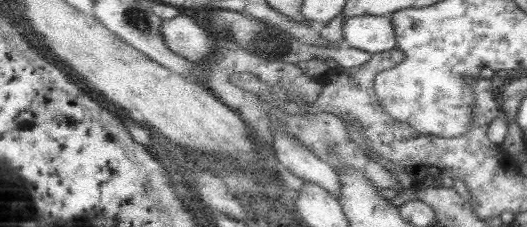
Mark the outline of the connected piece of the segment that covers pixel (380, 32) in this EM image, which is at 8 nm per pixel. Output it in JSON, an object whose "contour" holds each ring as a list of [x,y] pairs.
{"contour":[[[350,16],[342,22],[342,43],[371,55],[395,48],[392,23],[384,16]]]}

